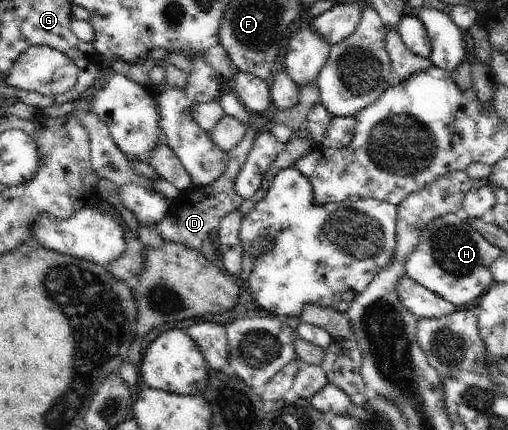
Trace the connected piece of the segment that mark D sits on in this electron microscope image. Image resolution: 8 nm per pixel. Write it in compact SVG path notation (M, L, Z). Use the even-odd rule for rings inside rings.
M221 90L218 98L223 112L232 116L237 121L245 125L245 139L241 140L228 155L228 164L224 174L207 187L192 187L189 191L180 193L168 207L165 217L158 223L159 233L167 242L183 244L188 248L199 250L210 262L218 262L219 251L217 250L216 238L221 220L230 213L237 211L243 203L233 189L234 177L239 173L239 169L246 162L247 154L259 134L251 123L251 114L240 103L239 99L231 91Z

